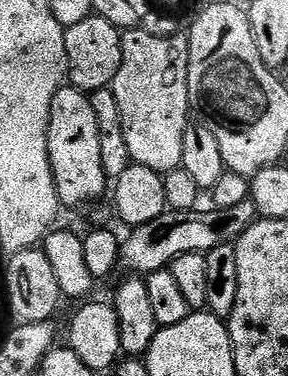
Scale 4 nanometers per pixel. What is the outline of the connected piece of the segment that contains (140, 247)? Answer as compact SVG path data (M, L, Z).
M249 197L229 210L221 210L216 207L209 209L209 211L203 211L204 209L173 211L169 209L161 217L157 217L156 220L134 228L129 233L131 235L128 239L125 239L120 246L120 268L127 270L128 274L145 277L153 272L168 268L177 256L184 255L187 252L200 251L203 254L207 254L207 252L219 247L221 244L234 242L258 218L256 205L253 204Z

